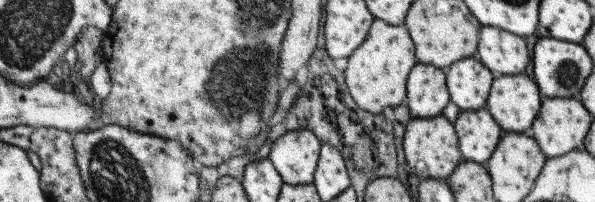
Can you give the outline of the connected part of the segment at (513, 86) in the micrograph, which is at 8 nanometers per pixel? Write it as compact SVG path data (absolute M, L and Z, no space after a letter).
M520 73L495 76L486 109L508 132L524 132L532 126L544 98L533 79Z

